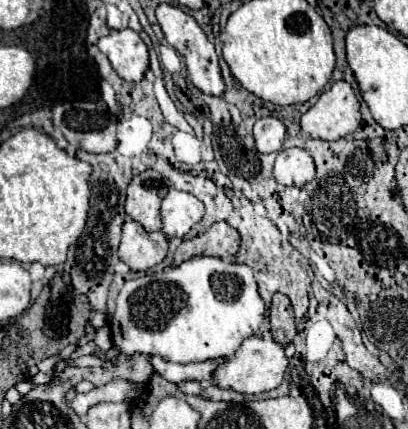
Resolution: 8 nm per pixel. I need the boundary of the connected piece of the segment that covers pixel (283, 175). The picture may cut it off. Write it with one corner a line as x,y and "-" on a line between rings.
288,148
282,150
274,164
274,176
280,184
302,186
316,176
316,166
308,150

